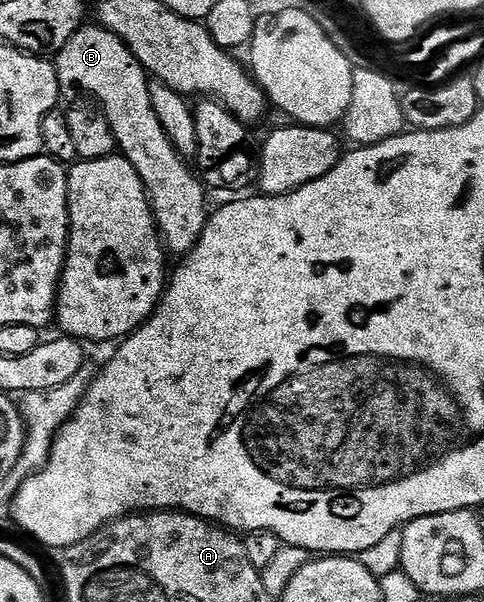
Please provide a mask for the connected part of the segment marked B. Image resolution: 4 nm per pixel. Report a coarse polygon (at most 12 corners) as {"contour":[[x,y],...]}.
{"contour":[[96,23],[55,54],[61,94],[89,93],[138,171],[169,254],[210,216],[126,43]]}

